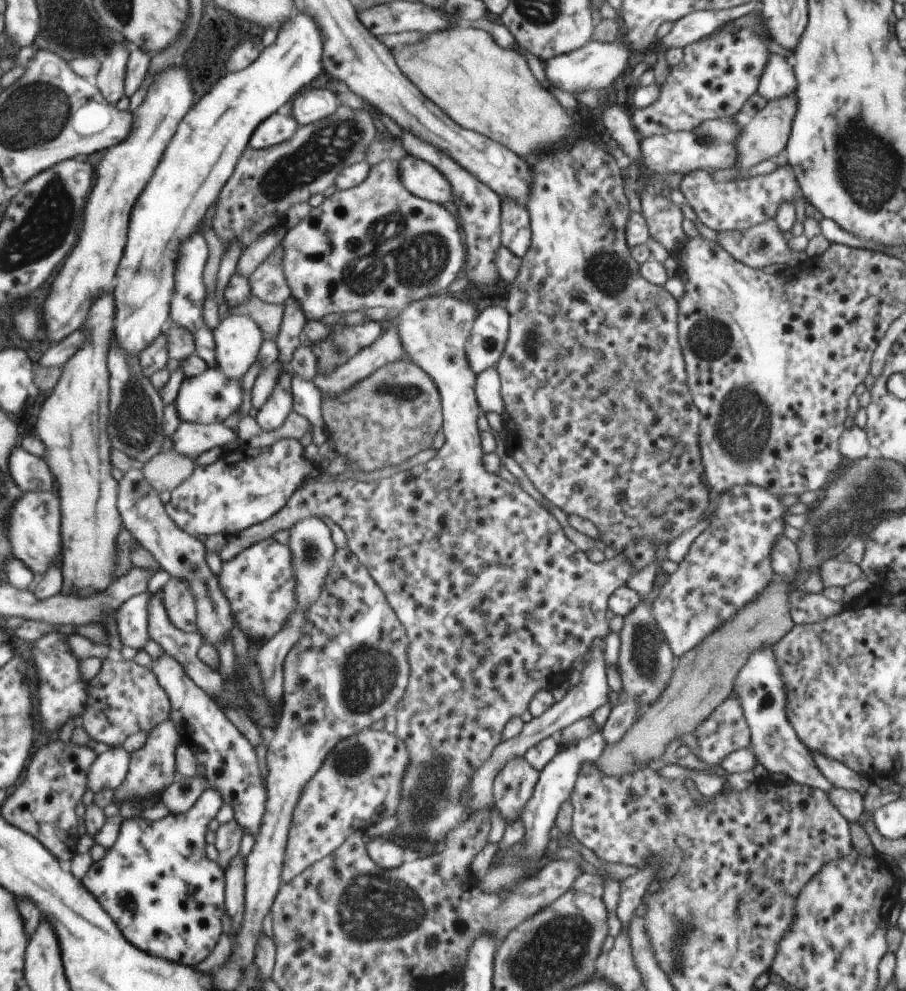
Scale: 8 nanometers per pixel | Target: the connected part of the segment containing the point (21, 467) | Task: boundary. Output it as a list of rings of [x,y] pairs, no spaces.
[[[24,446],[14,450],[13,460],[10,461],[14,478],[17,479],[24,492],[28,490],[54,490],[54,474],[46,460],[38,458]]]

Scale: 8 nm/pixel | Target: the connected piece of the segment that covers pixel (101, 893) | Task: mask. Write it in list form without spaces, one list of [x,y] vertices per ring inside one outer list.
[[[211,787],[186,814],[169,814],[157,821],[140,816],[124,821],[116,846],[108,856],[95,862],[84,878],[88,890],[96,896],[130,942],[138,948],[172,962],[198,966],[216,950],[224,934],[224,914],[227,911],[227,872],[219,860],[208,856],[208,830],[226,802],[220,790]]]

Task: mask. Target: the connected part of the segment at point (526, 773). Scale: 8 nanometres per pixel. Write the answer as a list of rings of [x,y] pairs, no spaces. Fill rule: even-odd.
[[[522,756],[514,758],[496,774],[493,782],[494,805],[505,824],[521,820],[521,814],[534,792],[539,772]]]

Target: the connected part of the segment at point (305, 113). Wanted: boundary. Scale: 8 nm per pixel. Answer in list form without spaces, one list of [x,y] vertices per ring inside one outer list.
[[[308,88],[295,98],[293,112],[302,126],[310,125],[334,116],[341,104],[340,96],[332,90]]]

